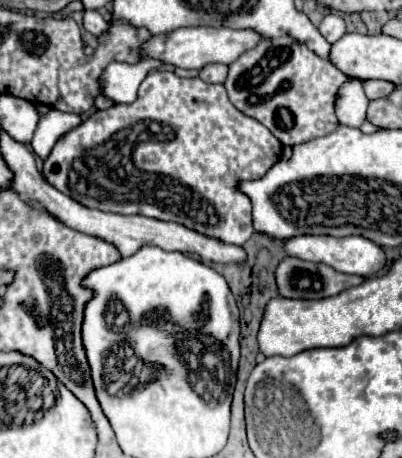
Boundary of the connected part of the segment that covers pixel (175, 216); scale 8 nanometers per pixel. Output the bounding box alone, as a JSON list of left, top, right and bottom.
[44,70,280,246]

